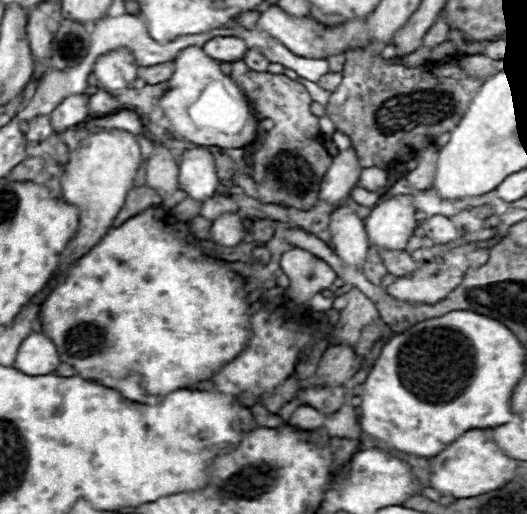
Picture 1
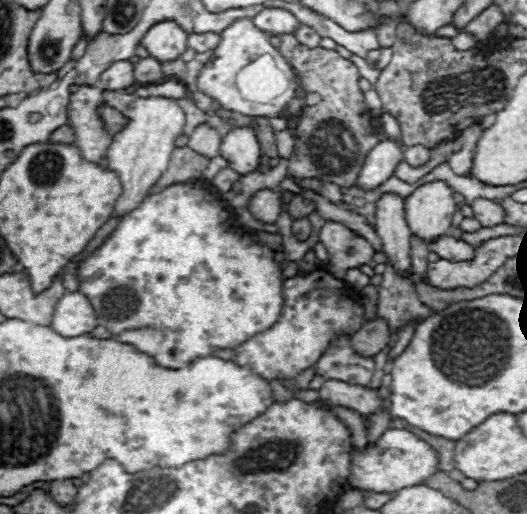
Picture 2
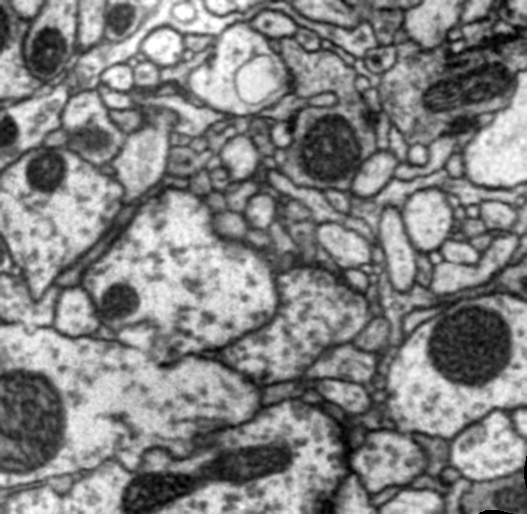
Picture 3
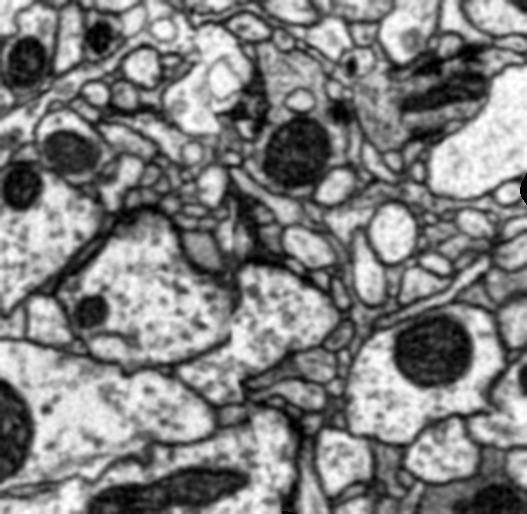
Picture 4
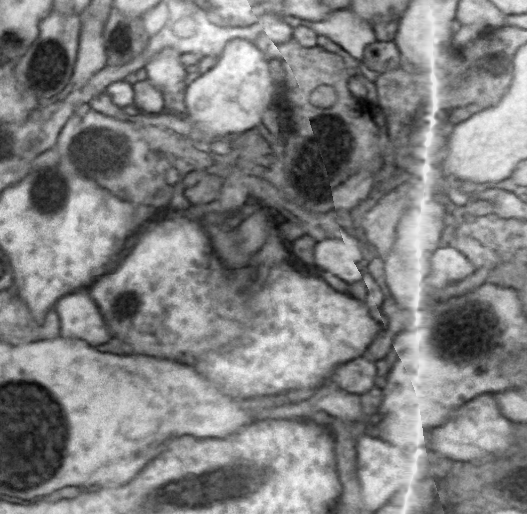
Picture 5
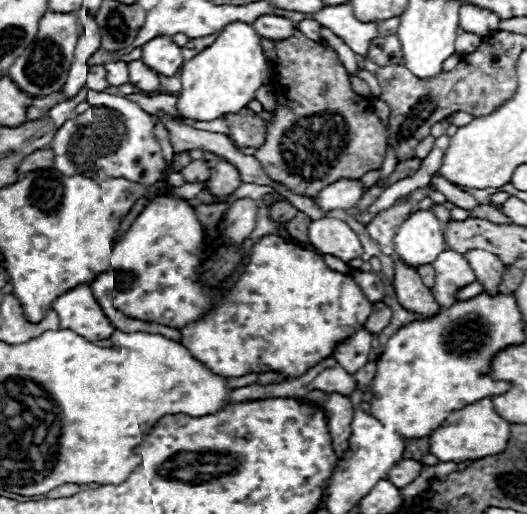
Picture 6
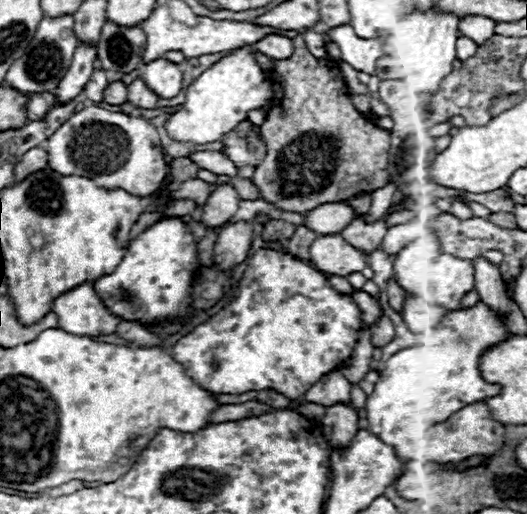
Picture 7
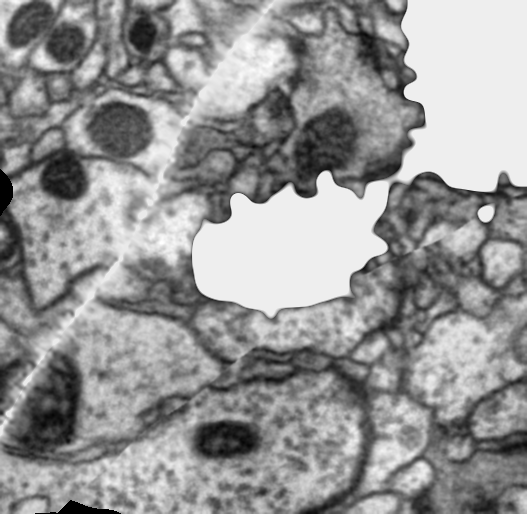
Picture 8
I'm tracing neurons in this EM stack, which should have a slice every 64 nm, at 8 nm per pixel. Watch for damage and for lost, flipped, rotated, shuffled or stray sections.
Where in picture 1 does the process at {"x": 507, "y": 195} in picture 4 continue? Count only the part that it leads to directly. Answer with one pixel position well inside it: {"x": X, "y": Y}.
{"x": 520, "y": 184}

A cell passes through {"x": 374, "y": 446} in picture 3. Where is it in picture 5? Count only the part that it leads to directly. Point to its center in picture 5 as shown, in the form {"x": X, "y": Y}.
{"x": 382, "y": 471}

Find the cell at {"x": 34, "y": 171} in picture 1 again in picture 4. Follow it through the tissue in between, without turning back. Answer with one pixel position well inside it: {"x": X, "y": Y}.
{"x": 26, "y": 154}

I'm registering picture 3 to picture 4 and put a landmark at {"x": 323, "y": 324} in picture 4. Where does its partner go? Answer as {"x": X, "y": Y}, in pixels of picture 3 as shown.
{"x": 358, "y": 322}

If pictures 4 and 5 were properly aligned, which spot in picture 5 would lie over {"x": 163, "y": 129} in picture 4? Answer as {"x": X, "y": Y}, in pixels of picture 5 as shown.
{"x": 189, "y": 125}

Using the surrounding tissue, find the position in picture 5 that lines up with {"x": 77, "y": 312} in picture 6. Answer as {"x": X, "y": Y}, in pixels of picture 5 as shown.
{"x": 79, "y": 316}

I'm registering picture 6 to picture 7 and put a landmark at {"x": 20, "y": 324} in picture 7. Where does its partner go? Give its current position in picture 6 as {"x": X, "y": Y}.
{"x": 20, "y": 326}

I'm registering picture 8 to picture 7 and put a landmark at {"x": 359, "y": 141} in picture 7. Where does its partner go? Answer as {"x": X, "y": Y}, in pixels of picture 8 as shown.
{"x": 388, "y": 116}

